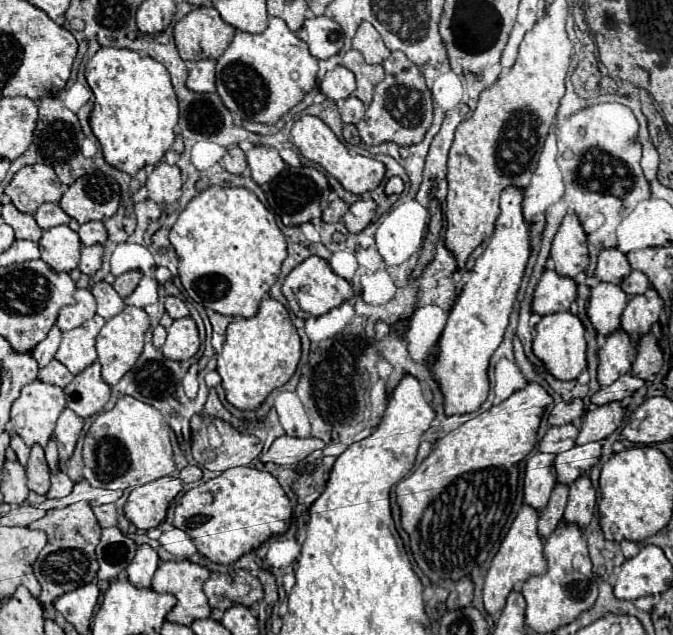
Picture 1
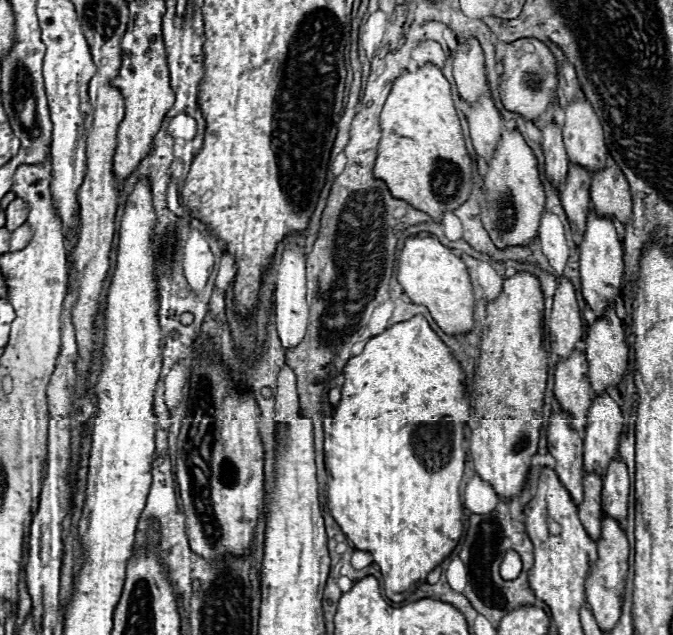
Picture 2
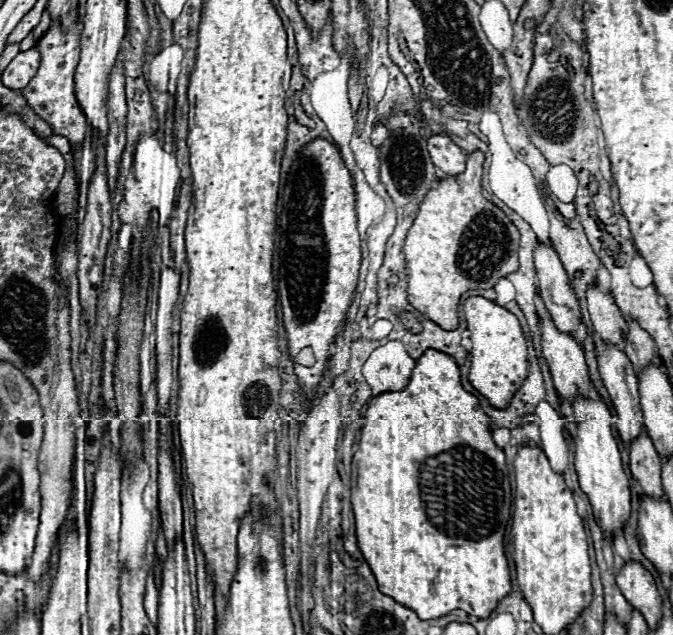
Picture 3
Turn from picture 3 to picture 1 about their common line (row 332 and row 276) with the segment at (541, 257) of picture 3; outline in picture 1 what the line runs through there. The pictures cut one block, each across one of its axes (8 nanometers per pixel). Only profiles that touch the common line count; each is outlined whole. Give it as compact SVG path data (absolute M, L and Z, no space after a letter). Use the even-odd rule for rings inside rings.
M566 214L554 240L550 258L556 264L556 272L574 278L588 266L588 242L586 232L576 214Z

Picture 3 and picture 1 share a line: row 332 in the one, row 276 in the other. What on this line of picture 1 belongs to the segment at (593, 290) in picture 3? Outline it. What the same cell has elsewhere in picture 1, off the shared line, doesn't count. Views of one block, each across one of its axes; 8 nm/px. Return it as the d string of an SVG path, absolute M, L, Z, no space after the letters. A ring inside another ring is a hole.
M606 248L598 256L598 266L596 266L596 276L602 282L612 282L620 284L628 274L632 272L626 254L622 254L618 248Z

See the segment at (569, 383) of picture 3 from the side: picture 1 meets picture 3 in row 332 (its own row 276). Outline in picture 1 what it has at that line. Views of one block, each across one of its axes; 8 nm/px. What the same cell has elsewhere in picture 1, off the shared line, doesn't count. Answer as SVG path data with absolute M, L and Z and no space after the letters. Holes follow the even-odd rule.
M546 270L536 286L532 310L540 316L570 308L576 300L576 282L568 276L560 276L556 270Z

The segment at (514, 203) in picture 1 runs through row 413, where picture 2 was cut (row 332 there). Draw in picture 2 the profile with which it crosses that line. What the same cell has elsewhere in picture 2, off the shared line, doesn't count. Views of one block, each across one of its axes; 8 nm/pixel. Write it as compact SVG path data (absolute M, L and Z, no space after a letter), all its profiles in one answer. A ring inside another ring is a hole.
M410 236L402 248L398 282L414 304L426 306L434 322L450 336L474 330L474 292L466 264L432 236Z

